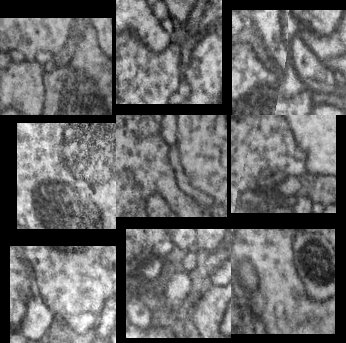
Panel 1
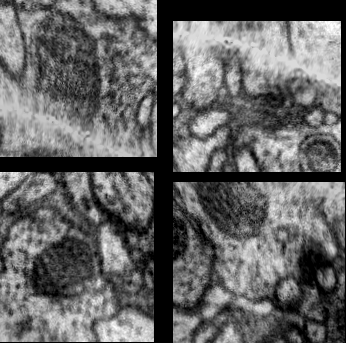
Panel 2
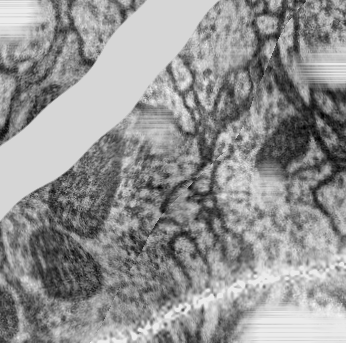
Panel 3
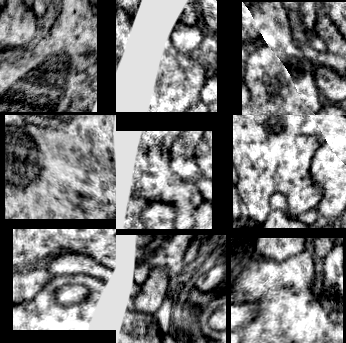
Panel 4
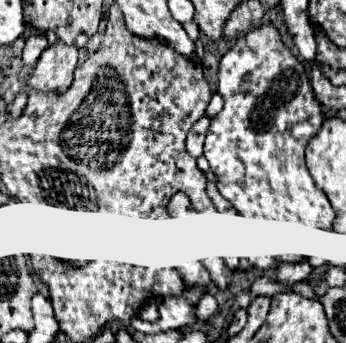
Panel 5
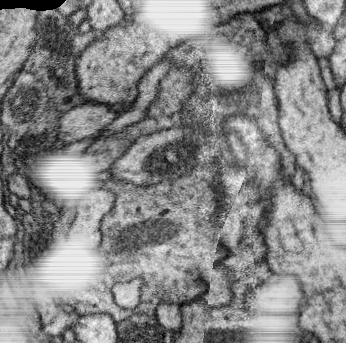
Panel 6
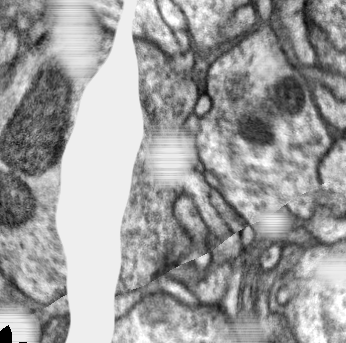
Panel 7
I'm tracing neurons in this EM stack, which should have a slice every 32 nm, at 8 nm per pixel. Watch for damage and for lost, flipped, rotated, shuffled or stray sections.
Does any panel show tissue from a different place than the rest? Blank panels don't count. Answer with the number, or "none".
6

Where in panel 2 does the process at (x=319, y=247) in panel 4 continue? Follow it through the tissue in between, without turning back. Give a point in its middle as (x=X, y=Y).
(x=314, y=118)

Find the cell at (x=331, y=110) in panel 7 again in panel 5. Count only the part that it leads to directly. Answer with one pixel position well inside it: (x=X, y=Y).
(x=336, y=98)

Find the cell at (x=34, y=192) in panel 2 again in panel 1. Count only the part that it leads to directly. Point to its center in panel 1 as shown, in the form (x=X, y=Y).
(x=214, y=5)

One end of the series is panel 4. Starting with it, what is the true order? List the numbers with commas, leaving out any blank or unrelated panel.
4, 7, 5, 3, 1, 2

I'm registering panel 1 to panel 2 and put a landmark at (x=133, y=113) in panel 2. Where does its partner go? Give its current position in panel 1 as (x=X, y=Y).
(x=158, y=128)

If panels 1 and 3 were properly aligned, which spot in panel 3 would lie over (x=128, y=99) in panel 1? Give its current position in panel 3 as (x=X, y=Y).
(x=143, y=176)

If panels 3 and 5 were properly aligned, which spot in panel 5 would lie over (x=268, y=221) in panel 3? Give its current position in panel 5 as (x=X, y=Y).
(x=259, y=187)

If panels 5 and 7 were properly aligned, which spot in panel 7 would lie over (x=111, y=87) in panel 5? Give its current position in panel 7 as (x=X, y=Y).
(x=55, y=84)

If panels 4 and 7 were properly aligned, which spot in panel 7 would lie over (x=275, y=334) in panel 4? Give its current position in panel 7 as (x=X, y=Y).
(x=317, y=308)

